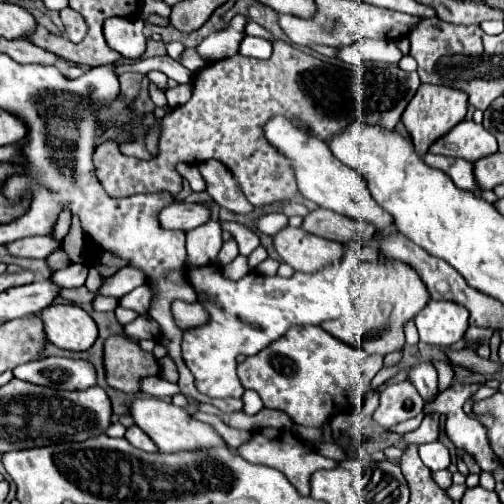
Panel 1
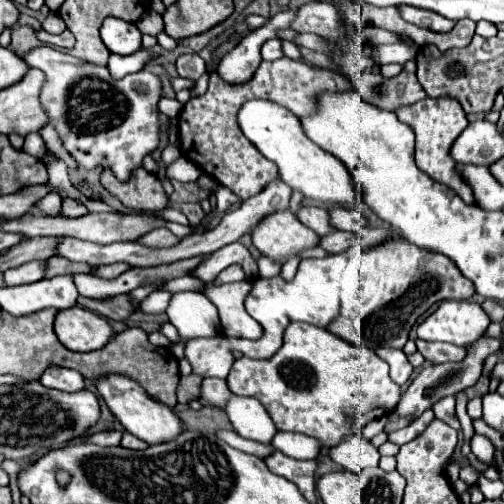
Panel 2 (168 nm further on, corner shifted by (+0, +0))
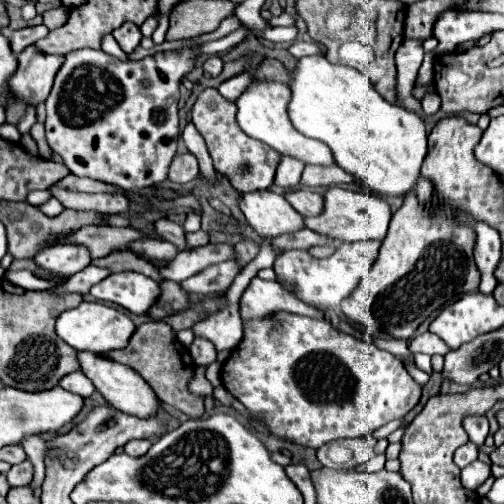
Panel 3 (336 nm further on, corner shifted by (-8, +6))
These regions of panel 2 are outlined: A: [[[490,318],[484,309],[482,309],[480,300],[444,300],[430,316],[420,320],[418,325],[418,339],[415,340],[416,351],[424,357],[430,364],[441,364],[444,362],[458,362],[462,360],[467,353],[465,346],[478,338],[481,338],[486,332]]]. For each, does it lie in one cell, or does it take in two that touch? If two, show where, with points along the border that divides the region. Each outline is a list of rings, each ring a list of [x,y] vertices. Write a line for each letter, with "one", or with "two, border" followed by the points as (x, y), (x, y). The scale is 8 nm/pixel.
A: two, border (418, 338), (428, 341), (442, 341), (464, 347)

